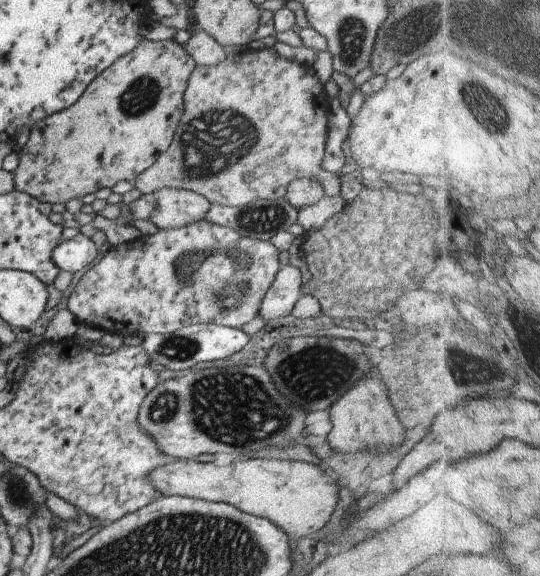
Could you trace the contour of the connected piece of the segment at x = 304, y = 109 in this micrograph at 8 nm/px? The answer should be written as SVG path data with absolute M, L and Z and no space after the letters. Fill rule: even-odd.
M272 47L260 51L247 50L237 61L236 56L241 53L238 48L225 48L226 55L217 65L193 67L182 96L182 113L175 125L171 142L155 162L139 173L132 182L132 187L141 195L175 187L200 194L210 205L234 207L252 199L283 199L286 186L291 180L311 177L320 182L325 196L338 196L338 180L333 173L320 167L326 141L326 126L330 122L326 118L328 102L321 82L310 67L279 56ZM193 162L199 166L197 170L187 168L187 164Z

